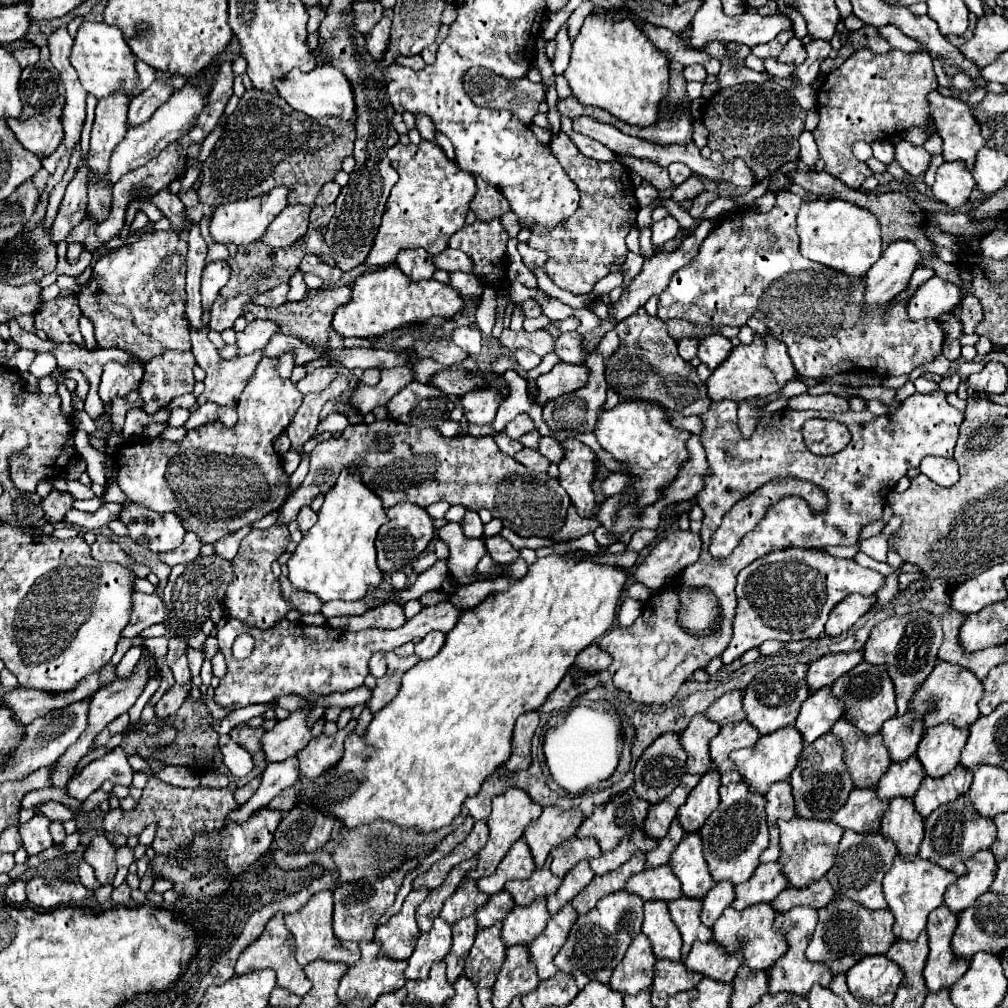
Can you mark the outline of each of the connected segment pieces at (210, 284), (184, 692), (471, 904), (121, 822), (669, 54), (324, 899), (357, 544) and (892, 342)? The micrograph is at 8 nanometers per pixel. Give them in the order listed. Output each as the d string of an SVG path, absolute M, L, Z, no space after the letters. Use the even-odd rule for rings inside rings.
M213 261L205 267L203 279L201 279L201 297L203 297L203 309L209 309L213 301L219 297L219 291L223 285L227 285L231 277L229 263L227 261Z
M175 683L175 685L161 697L161 701L155 705L155 715L157 715L159 719L167 719L167 717L175 715L177 709L181 707L181 703L185 701L185 697L189 695L189 689L191 689L191 683L187 683L187 685L177 685L177 683Z
M463 879L457 891L443 903L439 917L445 919L449 925L453 925L463 917L473 915L481 905L487 903L487 899L489 897L477 889L473 879Z
M149 775L149 781L143 789L143 795L141 795L137 807L131 811L109 809L103 819L103 829L129 837L129 835L139 835L147 825L157 823L159 827L157 827L157 835L153 841L155 853L183 855L179 849L185 847L193 839L193 833L221 829L227 821L227 815L237 807L239 807L239 803L235 801L234 795L229 789L207 789L207 787L181 789L181 787L163 783L155 775Z
M641 21L639 27L643 29L643 33L655 43L655 47L659 51L665 53L665 57L669 61L677 61L681 65L693 65L693 63L701 63L705 67L708 75L717 75L721 63L717 59L709 59L705 53L699 53L699 51L691 51L683 45L683 41L669 29L665 27L657 27L657 25L651 25L647 21Z
M319 891L317 895L313 895L309 899L309 903L301 911L285 915L285 925L295 937L295 959L301 967L305 967L317 959L333 961L333 963L347 963L347 965L353 965L357 961L357 957L359 957L357 943L347 945L347 943L341 943L335 939L333 927L331 927L331 913L333 913L331 891Z
M345 467L333 489L325 495L319 521L305 533L287 563L291 583L297 589L315 593L321 601L361 599L369 585L379 585L383 581L375 557L375 539L379 527L387 521L389 517L381 497L363 483L361 475Z
M781 191L777 195L777 203L769 213L755 213L755 211L735 211L731 215L735 217L727 217L723 219L711 233L709 237L701 243L701 249L697 253L697 257L687 263L681 271L671 275L671 281L667 285L667 289L659 295L659 317L661 319L687 319L695 325L733 325L733 327L741 327L747 323L747 317L755 315L759 321L765 323L765 327L777 335L777 339L781 339L787 347L789 347L789 357L793 359L793 365L797 367L799 375L803 377L821 377L821 375L837 375L837 373L845 373L845 371L853 371L857 369L871 369L881 377L891 377L891 375L909 375L913 369L917 369L923 363L931 363L935 361L935 357L941 355L941 347L945 341L945 335L941 331L941 327L937 325L935 319L919 319L919 321L911 321L905 313L905 303L887 303L885 307L881 307L881 311L877 311L877 315L869 315L869 319L857 319L857 303L861 303L861 287L865 287L865 283L853 283L853 279L845 279L845 275L837 273L837 271L829 271L829 267L821 267L819 263L809 263L809 259L801 257L799 253L799 235L797 235L797 211L801 205L801 197L791 193L791 191ZM889 309L889 317L883 319L883 311Z

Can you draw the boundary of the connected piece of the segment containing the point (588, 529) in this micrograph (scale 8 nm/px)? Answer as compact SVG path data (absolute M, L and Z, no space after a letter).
M571 505L567 511L567 521L563 525L563 529L553 537L553 539L579 539L587 533L595 533L595 529L599 527L599 521L593 519L583 519L577 515L577 507Z

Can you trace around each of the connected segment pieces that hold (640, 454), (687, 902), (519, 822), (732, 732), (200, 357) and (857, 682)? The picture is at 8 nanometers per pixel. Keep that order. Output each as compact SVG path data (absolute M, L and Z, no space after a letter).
M621 401L617 407L603 411L595 425L595 437L599 445L613 455L617 461L625 461L631 467L631 473L641 477L641 483L631 485L623 493L637 491L639 493L639 507L649 505L653 499L657 499L661 487L677 475L677 467L689 457L685 449L685 441L689 439L687 431L679 431L671 427L663 415L663 411L649 403L631 403Z
M679 897L667 903L669 913L673 923L679 927L681 937L683 937L683 957L691 951L691 945L695 941L709 943L713 939L713 931L705 927L699 919L701 913L701 899L689 899L689 897Z
M511 787L511 789L507 789L503 795L495 797L495 799L493 799L493 811L491 811L491 815L487 817L489 841L487 841L487 845L485 845L485 847L479 851L479 855L477 855L479 865L473 869L473 879L481 879L481 877L491 875L491 873L497 869L497 865L503 861L503 857L507 855L509 847L523 835L525 827L527 827L533 819L537 819L539 815L541 815L541 807L537 807L537 805L535 805L521 789L517 789L517 787Z
M741 721L729 727L721 727L719 735L711 739L709 743L709 755L711 755L711 769L719 771L721 783L727 785L731 781L741 781L735 763L729 759L729 753L741 747L753 747L753 743L759 739L757 729L749 721Z
M203 323L203 327L199 329L193 329L191 331L191 343L193 343L193 355L197 359L197 363L205 369L207 377L205 377L205 391L197 397L197 403L203 405L205 401L213 401L213 403L219 403L219 405L229 405L229 403L237 403L241 391L245 389L245 386L249 379L253 377L253 371L257 369L259 361L263 359L263 349L251 353L251 355L246 355L243 357L235 357L230 360L223 360L219 357L215 345L209 341L209 325Z
M861 661L847 675L839 677L831 689L833 689L833 695L845 703L845 715L843 717L849 723L853 723L865 735L877 735L881 725L887 719L891 719L897 711L893 681L889 679L885 665L869 665L869 663Z

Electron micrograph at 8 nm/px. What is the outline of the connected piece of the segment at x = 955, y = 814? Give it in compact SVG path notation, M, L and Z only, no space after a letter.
M965 795L955 799L953 803L941 805L925 819L925 839L921 843L919 855L943 869L949 869L955 875L965 873L965 859L973 857L977 851L989 849L995 841L995 827L993 819L985 819L973 811L973 805Z

